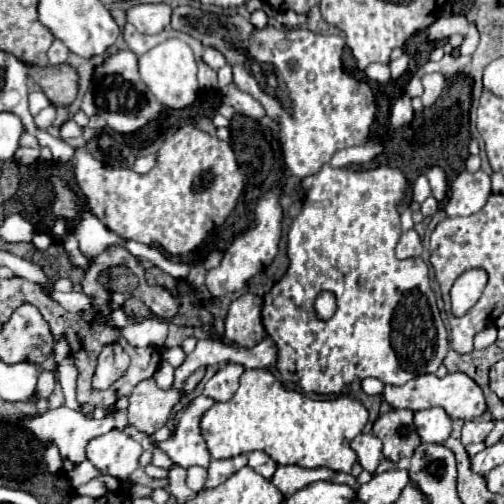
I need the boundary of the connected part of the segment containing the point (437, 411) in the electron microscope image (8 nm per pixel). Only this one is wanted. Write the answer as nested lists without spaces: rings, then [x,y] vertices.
[[[441,407],[417,411],[413,423],[423,443],[443,443],[451,433],[451,419]]]

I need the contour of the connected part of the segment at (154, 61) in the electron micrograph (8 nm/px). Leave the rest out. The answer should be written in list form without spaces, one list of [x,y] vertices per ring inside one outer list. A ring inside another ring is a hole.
[[[167,39],[139,57],[139,73],[145,85],[153,91],[153,95],[171,109],[189,107],[197,99],[197,63],[193,51],[187,43],[179,39]]]

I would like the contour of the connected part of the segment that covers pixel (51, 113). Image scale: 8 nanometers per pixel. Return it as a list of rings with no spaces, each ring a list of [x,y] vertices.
[[[51,105],[51,107],[47,107],[47,109],[43,109],[41,113],[37,113],[37,115],[35,115],[35,123],[37,123],[37,127],[41,127],[41,129],[51,127],[53,119],[55,119],[55,107],[53,107],[53,105]]]

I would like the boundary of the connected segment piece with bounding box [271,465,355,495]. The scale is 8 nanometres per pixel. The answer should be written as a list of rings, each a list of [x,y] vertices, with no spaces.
[[[285,465],[285,467],[277,467],[275,475],[273,475],[273,485],[283,493],[283,495],[293,495],[297,491],[301,491],[301,487],[307,487],[309,483],[317,483],[317,481],[335,481],[335,483],[347,483],[347,485],[355,485],[355,477],[347,475],[347,473],[337,473],[333,469],[327,467],[315,467],[315,469],[305,469],[305,467],[297,467],[297,465]]]

